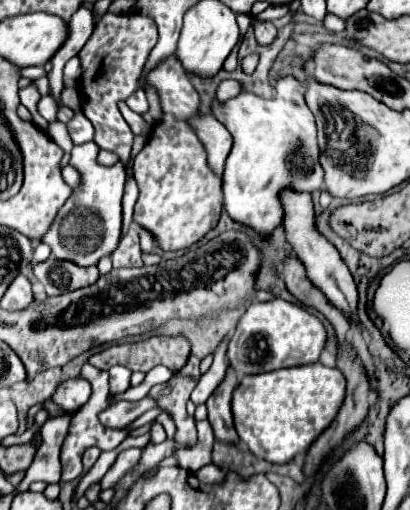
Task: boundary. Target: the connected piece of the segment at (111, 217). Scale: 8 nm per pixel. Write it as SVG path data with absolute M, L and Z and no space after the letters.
M94 141L75 145L69 165L81 175L81 185L73 189L71 197L57 211L51 227L43 235L43 243L51 247L51 257L71 261L79 267L97 265L101 257L113 255L121 241L121 195L123 195L123 167L103 167L97 163L99 147Z

